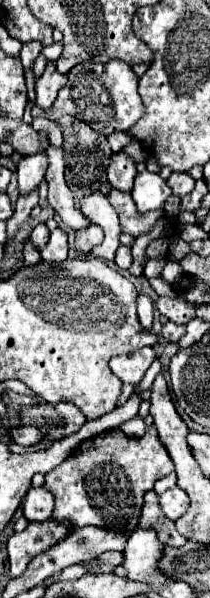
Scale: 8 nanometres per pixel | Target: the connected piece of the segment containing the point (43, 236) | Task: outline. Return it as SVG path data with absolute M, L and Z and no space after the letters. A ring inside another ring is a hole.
M39 223L39 225L33 229L33 233L31 233L29 241L31 241L37 249L43 249L43 247L45 247L45 243L49 241L49 229L47 229L47 225Z

